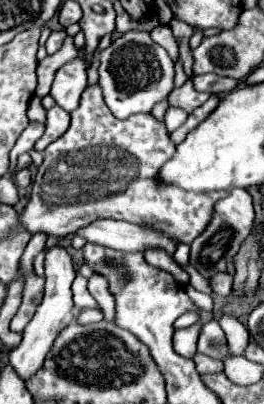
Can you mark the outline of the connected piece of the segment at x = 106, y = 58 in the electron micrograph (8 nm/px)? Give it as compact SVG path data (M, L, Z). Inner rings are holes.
M127 32L117 36L109 48L99 54L99 86L111 114L125 120L139 112L151 112L161 100L167 100L175 84L173 60L167 50L155 44L149 32Z

